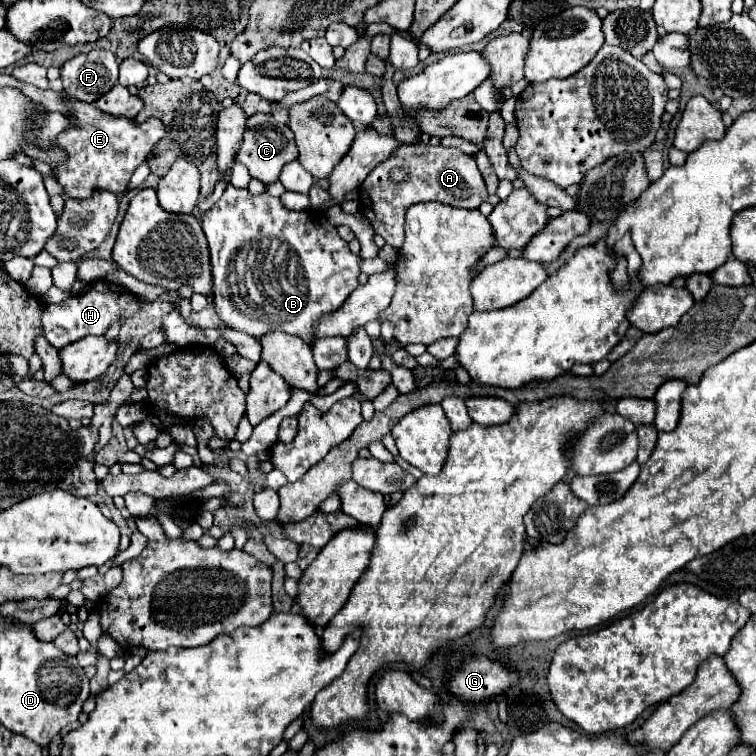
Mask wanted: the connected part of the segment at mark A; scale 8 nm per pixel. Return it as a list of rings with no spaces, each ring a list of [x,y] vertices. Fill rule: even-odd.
[[[424,142],[396,148],[388,160],[378,164],[366,176],[366,180],[360,186],[362,214],[370,220],[374,232],[380,234],[386,240],[386,244],[398,250],[404,244],[404,214],[412,204],[436,200],[448,206],[470,210],[470,208],[478,208],[486,198],[488,198],[488,192],[484,190],[484,180],[480,178],[480,172],[476,168],[476,160],[472,154],[466,154],[458,148],[428,146]],[[394,166],[404,166],[410,170],[408,182],[402,182],[400,186],[392,186],[392,182],[388,182],[388,172]]]

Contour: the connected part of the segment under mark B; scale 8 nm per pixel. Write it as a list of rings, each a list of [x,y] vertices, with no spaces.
[[[228,184],[222,198],[202,216],[202,230],[208,238],[210,262],[214,274],[214,310],[226,326],[244,330],[250,336],[268,330],[284,330],[314,344],[314,326],[328,314],[336,312],[358,286],[360,256],[354,256],[348,244],[336,234],[336,228],[318,210],[288,210],[280,198],[262,192],[254,196]]]

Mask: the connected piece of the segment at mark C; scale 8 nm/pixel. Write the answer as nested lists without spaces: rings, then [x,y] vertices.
[[[254,114],[246,122],[246,132],[242,138],[242,146],[236,152],[236,160],[242,162],[252,178],[262,180],[264,184],[270,184],[278,180],[278,174],[286,162],[292,162],[298,158],[298,148],[294,144],[292,132],[288,130],[286,124],[276,122],[270,114]]]

